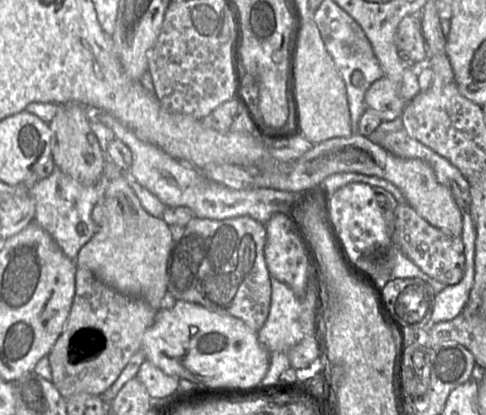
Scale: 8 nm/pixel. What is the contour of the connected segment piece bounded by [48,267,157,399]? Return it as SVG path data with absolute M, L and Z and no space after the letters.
M77 267L75 295L69 316L48 354L52 383L60 395L64 399L79 393L102 396L119 377L130 358L141 349L144 333L153 325L156 313L146 301L121 294L97 279L91 271Z

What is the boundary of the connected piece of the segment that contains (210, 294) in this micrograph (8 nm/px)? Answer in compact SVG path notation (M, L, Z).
M249 216L225 220L194 217L184 228L183 235L172 242L167 262L167 292L179 301L195 303L220 315L242 320L253 331L264 325L270 310L271 282L265 257L266 227Z

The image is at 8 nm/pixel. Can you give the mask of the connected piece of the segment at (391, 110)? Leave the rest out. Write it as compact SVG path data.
M384 75L367 90L365 104L367 108L373 109L382 121L392 121L401 118L407 103L401 97L398 81L392 81Z

